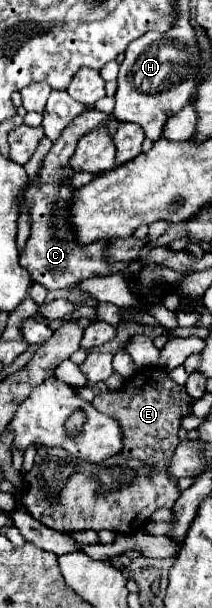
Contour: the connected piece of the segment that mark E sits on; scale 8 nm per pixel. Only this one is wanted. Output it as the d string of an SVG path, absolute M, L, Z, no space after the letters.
M138 369L122 391L98 393L94 399L94 407L100 413L120 423L124 437L122 451L100 463L88 463L74 457L68 459L64 449L38 449L34 467L22 481L22 505L42 525L60 533L82 529L110 529L116 533L140 531L142 523L146 523L156 509L170 509L180 497L176 479L168 477L168 465L178 447L180 419L192 413L192 403L194 399L172 383L164 369Z

